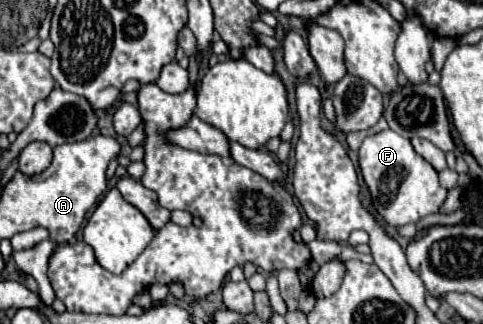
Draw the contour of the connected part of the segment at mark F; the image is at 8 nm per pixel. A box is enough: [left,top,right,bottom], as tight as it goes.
[358,129,448,227]

